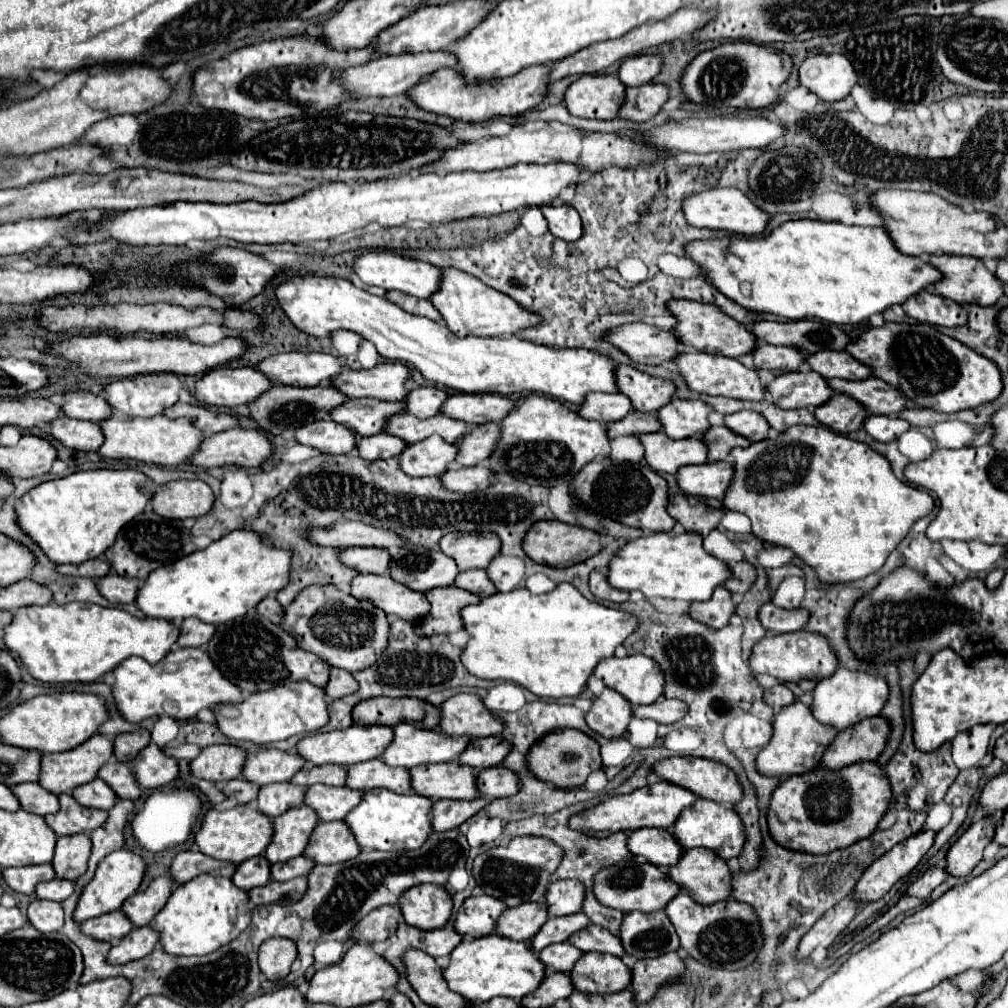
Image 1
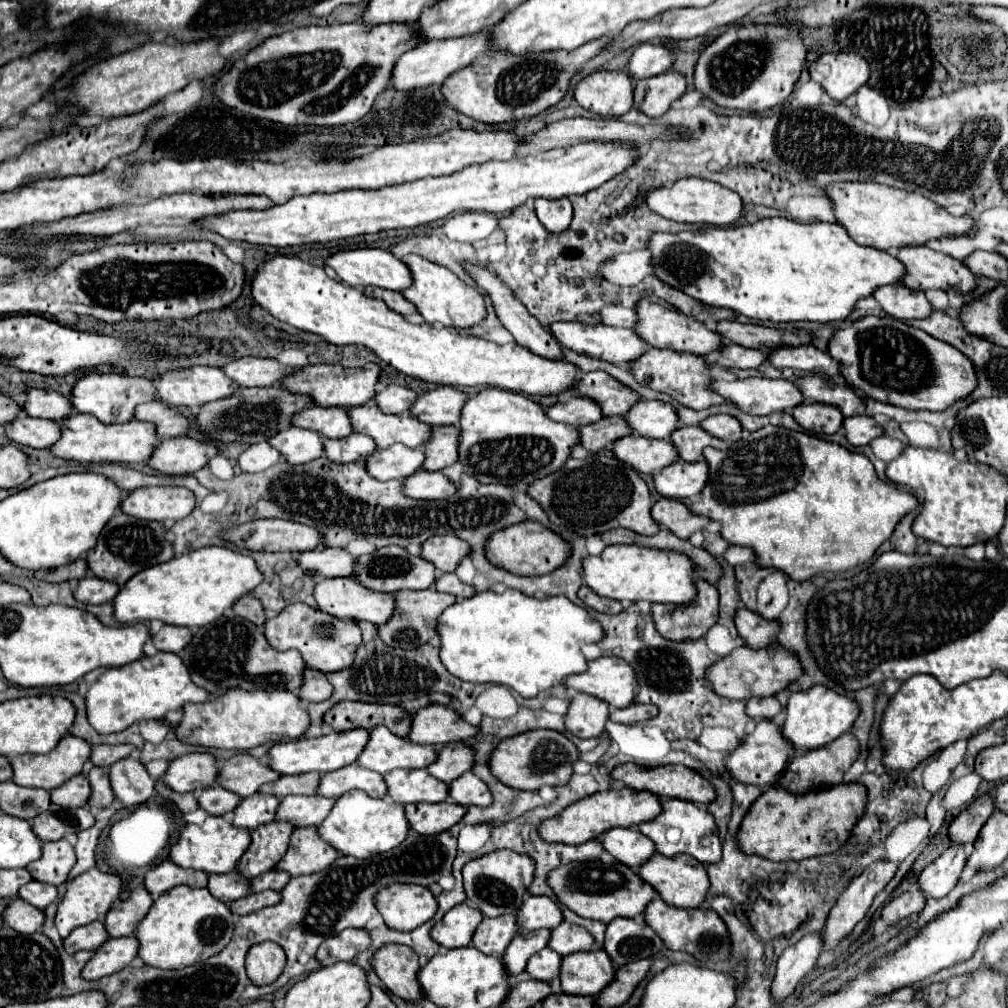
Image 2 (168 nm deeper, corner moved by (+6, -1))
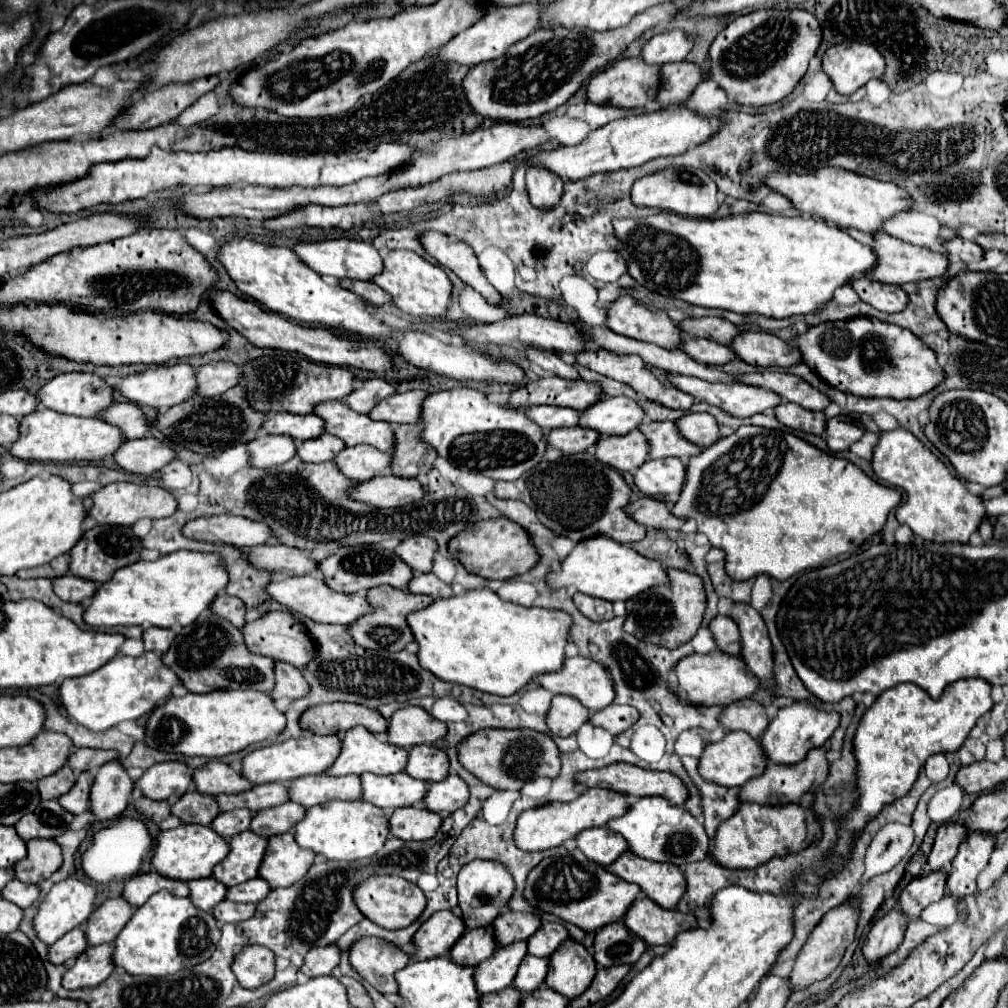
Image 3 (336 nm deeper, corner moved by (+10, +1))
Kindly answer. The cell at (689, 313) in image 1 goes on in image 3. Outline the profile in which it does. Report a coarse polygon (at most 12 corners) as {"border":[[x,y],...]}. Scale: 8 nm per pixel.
{"border":[[621,296],[607,328],[675,348],[681,330],[663,310]]}

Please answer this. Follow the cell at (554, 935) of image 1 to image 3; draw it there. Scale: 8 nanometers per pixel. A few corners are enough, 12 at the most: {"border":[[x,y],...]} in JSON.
{"border":[[525,942],[497,948],[475,966],[477,990],[489,994],[511,986]]}

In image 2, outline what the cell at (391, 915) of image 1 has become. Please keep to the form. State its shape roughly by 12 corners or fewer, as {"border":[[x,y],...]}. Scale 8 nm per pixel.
{"border":[[345,928],[317,950],[323,966],[353,960],[371,946],[365,928]]}

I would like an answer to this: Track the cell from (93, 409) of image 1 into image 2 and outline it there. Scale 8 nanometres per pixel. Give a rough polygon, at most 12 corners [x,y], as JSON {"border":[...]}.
{"border":[[31,390],[29,416],[61,422],[73,414],[69,398],[55,390]]}

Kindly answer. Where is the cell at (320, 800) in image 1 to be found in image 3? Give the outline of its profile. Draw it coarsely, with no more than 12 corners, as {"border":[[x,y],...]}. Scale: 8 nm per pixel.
{"border":[[295,802],[257,812],[249,830],[265,838],[283,834],[305,814]]}

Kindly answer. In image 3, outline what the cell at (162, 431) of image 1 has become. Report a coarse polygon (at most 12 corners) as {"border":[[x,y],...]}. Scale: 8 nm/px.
{"border":[[37,408],[7,450],[25,462],[93,462],[121,430]]}

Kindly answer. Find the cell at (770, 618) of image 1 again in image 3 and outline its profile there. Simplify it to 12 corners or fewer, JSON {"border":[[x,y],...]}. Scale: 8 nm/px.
{"border":[[715,616],[709,630],[721,652],[741,652],[737,626],[729,616]]}

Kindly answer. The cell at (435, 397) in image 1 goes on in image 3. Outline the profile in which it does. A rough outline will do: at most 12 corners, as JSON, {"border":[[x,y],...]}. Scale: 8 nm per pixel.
{"border":[[381,378],[363,382],[343,402],[351,410],[367,414],[395,388]]}

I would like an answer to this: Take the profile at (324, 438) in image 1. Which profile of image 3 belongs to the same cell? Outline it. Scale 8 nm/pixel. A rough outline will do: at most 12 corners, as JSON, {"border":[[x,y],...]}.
{"border":[[263,434],[247,442],[249,466],[273,468],[293,458],[293,438]]}

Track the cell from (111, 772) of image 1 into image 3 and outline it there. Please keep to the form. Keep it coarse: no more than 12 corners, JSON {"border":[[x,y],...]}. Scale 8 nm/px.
{"border":[[79,774],[75,786],[57,798],[71,814],[89,810],[93,776]]}

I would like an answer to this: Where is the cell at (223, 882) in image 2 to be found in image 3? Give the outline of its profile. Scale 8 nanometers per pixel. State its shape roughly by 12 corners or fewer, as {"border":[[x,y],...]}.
{"border":[[213,878],[189,882],[189,900],[213,910],[225,900],[225,886]]}

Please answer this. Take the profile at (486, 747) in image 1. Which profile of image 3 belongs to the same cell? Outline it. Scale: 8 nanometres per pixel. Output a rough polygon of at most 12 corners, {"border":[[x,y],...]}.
{"border":[[413,746],[405,772],[437,782],[449,774],[447,758],[435,746]]}

